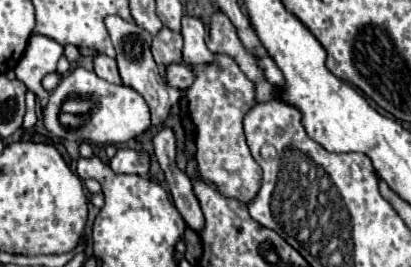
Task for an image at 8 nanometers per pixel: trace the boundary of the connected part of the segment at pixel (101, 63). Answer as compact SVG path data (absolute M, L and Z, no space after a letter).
M97 53L93 57L93 71L103 77L105 81L111 81L111 83L121 83L121 77L117 73L117 63L113 57L107 57L107 55L101 55Z

